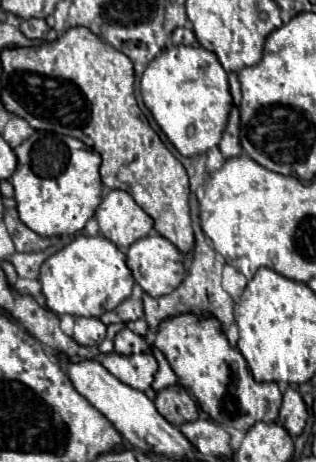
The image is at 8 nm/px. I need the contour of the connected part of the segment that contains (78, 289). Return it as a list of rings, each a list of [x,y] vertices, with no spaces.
[[[78,235],[64,249],[44,261],[40,283],[50,311],[58,315],[70,313],[74,317],[100,317],[132,295],[134,277],[126,265],[126,255],[112,241],[98,235]]]

